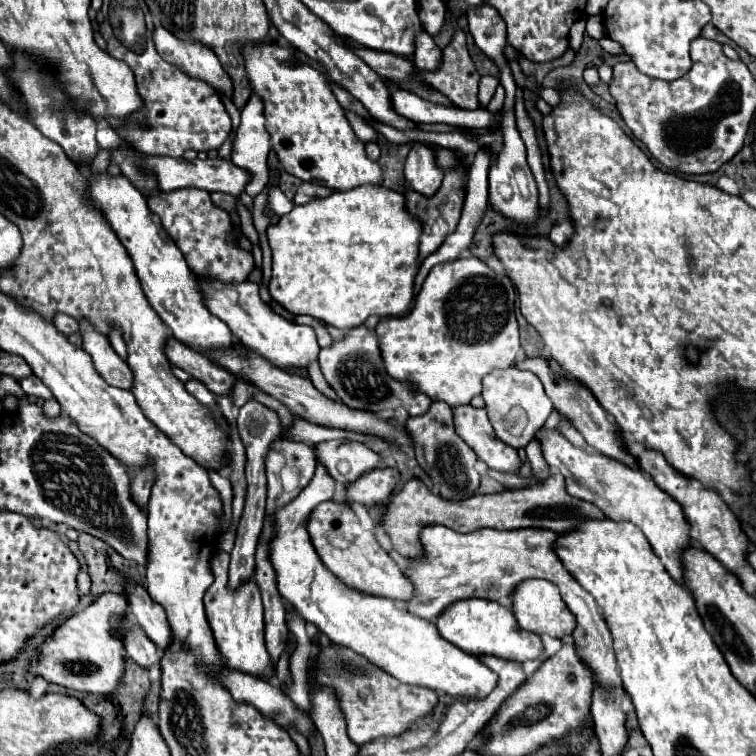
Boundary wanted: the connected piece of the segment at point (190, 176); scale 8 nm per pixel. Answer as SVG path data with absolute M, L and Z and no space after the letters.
M144 157L144 159L140 159L140 165L146 171L156 173L158 187L162 191L176 191L176 189L182 189L182 187L198 187L198 189L204 189L204 191L210 191L210 193L220 191L220 193L228 193L228 195L238 197L252 177L248 171L240 169L232 161L226 161L226 159L220 159L220 157L204 159L204 161L202 159L186 161L186 159L170 159L170 157Z

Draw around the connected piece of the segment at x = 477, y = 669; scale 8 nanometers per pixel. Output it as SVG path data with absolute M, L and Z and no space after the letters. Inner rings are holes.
M318 463L316 473L312 477L312 481L306 485L306 489L292 501L288 503L282 511L276 513L276 529L280 529L280 533L276 533L276 545L272 545L272 565L276 565L276 581L280 581L278 589L280 595L292 603L292 607L296 609L296 613L316 625L332 643L344 645L360 655L364 655L370 663L378 665L380 669L384 669L386 673L390 673L392 677L396 677L398 681L410 683L410 685L418 685L418 687L426 687L438 693L446 693L452 697L468 697L468 699L484 699L496 685L498 685L498 675L486 667L476 655L464 653L462 649L458 649L456 645L452 645L450 641L446 641L434 623L412 615L408 609L404 609L402 603L394 601L394 599L384 599L384 597L372 597L372 595L364 595L356 589L344 587L342 581L338 581L320 561L320 557L316 555L316 549L310 541L308 535L308 519L310 513L316 505L330 501L334 495L334 487L336 481L330 477L328 469Z

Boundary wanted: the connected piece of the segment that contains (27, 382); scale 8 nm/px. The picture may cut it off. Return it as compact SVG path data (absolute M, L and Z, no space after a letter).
M34 375L32 377L26 377L20 385L22 385L22 389L24 389L26 395L34 395L38 399L52 399L54 397L52 391L48 387L44 387L42 381L38 377L34 377Z

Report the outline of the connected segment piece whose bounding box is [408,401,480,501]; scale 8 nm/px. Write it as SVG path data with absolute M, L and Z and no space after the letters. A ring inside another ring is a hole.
M436 401L430 409L420 417L408 417L408 431L416 441L414 451L420 467L432 477L438 479L440 497L448 501L464 501L478 493L480 475L476 473L476 455L472 449L456 435L452 423L452 407L444 401Z

